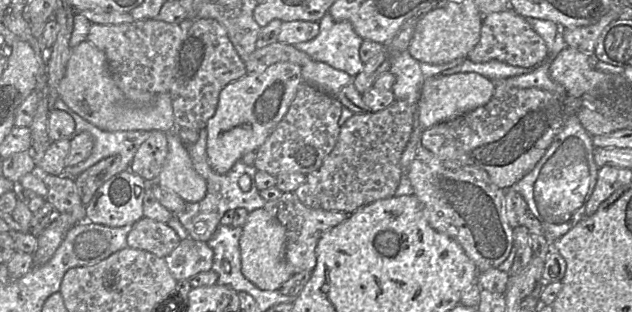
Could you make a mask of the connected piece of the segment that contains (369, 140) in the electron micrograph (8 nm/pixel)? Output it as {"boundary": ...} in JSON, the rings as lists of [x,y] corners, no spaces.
{"boundary":[[[395,100],[378,112],[355,113],[340,126],[337,143],[321,167],[306,175],[305,182],[295,190],[300,202],[312,209],[352,214],[373,202],[395,197],[401,180],[401,159],[413,132],[414,106]]]}

